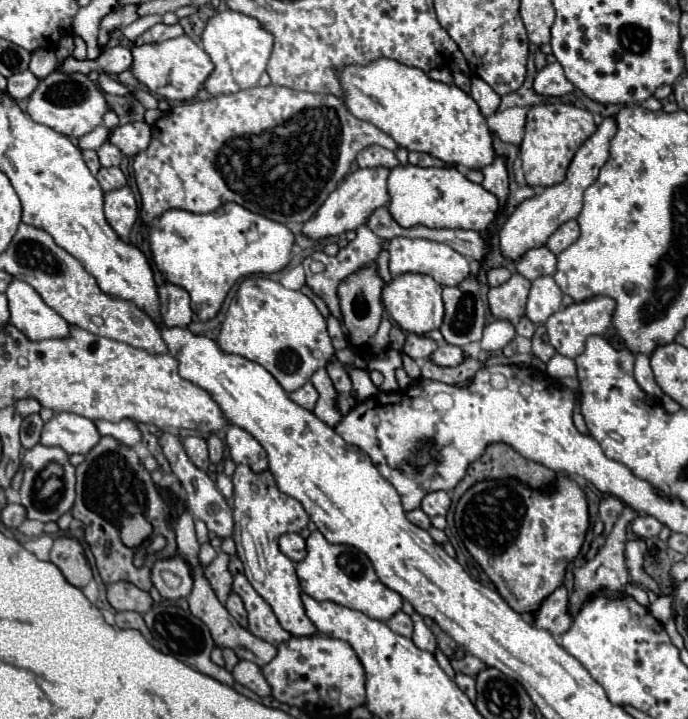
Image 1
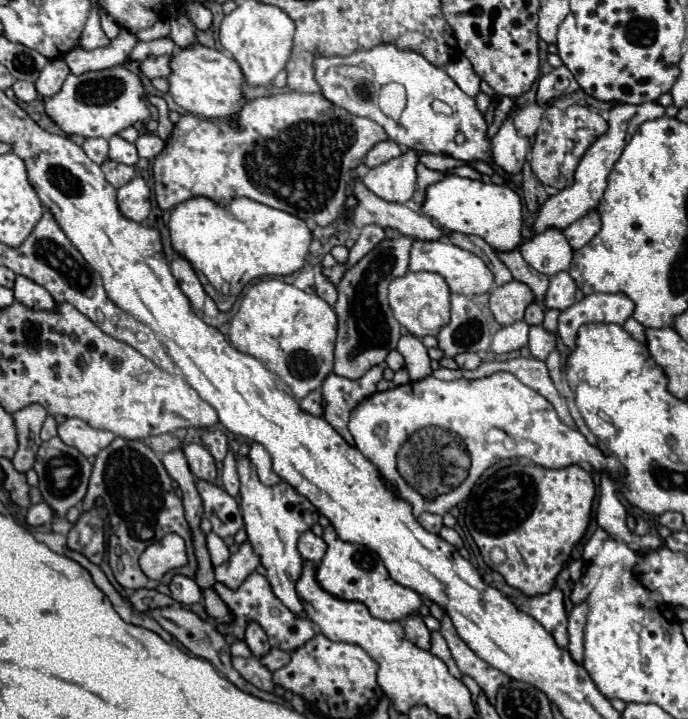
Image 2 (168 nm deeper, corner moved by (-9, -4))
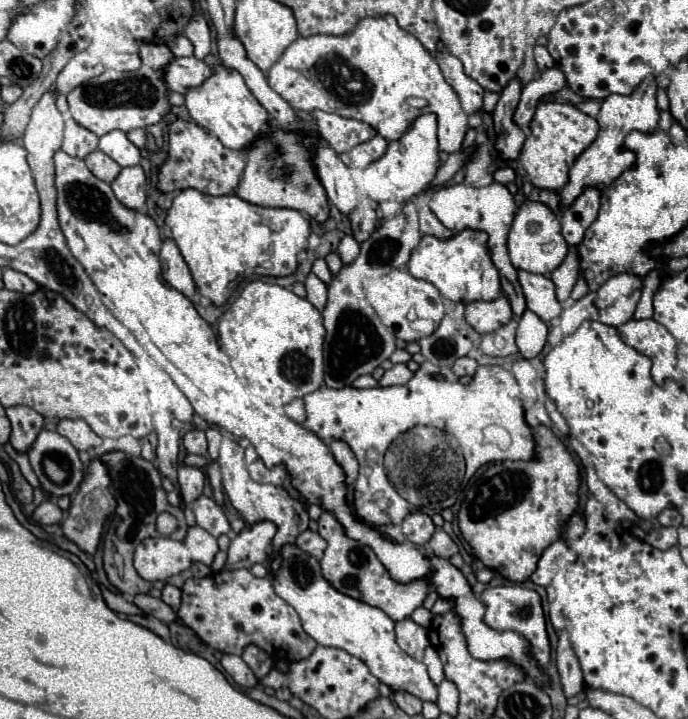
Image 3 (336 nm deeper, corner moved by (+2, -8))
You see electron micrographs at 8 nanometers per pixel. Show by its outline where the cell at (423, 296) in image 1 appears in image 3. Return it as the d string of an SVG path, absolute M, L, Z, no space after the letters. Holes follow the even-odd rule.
M392 270L376 280L364 282L364 292L382 324L404 342L416 342L429 336L444 316L444 304L438 290L430 282L410 276L406 270Z

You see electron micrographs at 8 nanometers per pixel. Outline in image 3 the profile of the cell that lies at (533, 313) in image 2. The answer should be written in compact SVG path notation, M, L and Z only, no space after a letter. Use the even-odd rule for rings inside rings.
M494 182L490 186L482 186L482 188L474 188L474 186L466 186L466 184L454 184L454 186L448 186L448 188L434 192L432 200L430 200L430 208L436 214L436 218L452 232L460 232L464 228L488 232L488 236L490 236L488 244L490 244L492 260L494 260L494 264L500 272L500 278L502 278L502 290L508 296L514 314L520 316L526 310L526 302L524 302L522 286L518 284L518 272L512 266L512 262L508 258L508 250L506 250L508 228L510 228L514 214L516 214L516 202L514 202L514 196L508 192L508 188L504 184L498 184L498 182Z

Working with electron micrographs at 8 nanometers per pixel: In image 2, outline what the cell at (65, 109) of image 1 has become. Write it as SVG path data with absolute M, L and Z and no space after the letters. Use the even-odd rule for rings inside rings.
M123 66L85 72L81 76L69 74L63 82L63 88L55 96L47 98L45 112L65 134L109 140L123 128L149 118L149 104L141 100L143 94L145 88L141 86L139 76Z

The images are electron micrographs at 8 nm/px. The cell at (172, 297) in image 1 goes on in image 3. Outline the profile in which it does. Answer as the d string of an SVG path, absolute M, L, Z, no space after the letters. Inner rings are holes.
M164 240L162 250L160 250L160 262L162 262L162 276L164 280L180 290L184 296L192 298L194 296L194 280L190 274L188 264L184 262L178 246L174 240Z

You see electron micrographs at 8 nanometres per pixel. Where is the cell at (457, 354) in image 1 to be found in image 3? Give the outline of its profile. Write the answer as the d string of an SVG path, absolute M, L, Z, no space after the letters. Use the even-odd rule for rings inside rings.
M464 356L464 358L458 358L458 360L454 362L452 370L454 370L454 374L458 374L458 376L472 376L472 374L476 372L476 366L478 366L476 360Z

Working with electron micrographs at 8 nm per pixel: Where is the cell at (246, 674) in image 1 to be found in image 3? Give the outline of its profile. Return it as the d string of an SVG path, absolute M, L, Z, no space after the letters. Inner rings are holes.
M224 654L222 656L222 666L224 670L240 684L240 686L246 686L246 688L254 688L256 686L256 676L254 672L248 668L248 664L240 658L240 656L234 656L234 654Z

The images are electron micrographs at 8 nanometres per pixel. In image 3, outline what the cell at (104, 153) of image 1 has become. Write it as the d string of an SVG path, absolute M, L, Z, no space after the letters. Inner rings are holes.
M112 130L100 138L98 148L106 152L112 160L116 160L120 166L136 166L140 164L140 148L134 146L128 138L126 132L122 130Z

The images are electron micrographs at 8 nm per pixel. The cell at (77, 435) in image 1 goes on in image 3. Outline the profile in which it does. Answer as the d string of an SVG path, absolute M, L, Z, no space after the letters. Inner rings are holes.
M82 418L60 420L56 432L66 436L76 450L94 450L94 448L98 448L102 444L102 438L96 436Z

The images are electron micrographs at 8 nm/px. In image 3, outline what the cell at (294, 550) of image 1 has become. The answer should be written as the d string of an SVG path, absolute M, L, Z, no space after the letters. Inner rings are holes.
M304 530L298 538L296 538L296 546L298 548L304 548L304 552L316 556L318 560L322 558L324 550L326 550L326 540L318 534L318 532L312 532L312 530Z

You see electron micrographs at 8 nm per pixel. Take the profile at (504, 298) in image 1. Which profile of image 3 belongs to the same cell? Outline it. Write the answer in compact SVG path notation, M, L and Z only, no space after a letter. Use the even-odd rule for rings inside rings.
M500 296L492 302L470 302L464 308L464 318L478 334L484 336L508 324L512 320L512 308L506 296Z

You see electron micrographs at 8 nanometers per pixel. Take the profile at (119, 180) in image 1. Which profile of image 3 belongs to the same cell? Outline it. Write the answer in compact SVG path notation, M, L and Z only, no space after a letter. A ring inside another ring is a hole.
M94 150L94 152L90 152L86 158L84 158L84 162L86 162L86 166L90 168L90 172L96 176L96 178L100 178L100 180L104 180L104 182L108 182L108 184L112 184L112 180L120 174L120 166L110 158L110 156L106 156L102 150Z

